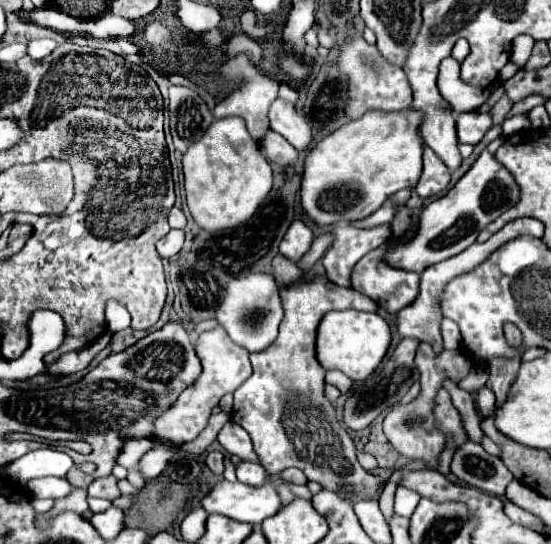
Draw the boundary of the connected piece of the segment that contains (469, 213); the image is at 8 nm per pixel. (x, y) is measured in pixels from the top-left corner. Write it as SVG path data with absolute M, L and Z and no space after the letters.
M484 149L482 155L476 159L476 163L470 167L470 171L444 197L432 201L428 207L422 209L420 227L416 235L408 243L396 243L388 251L386 261L398 269L422 273L426 267L462 253L476 241L478 233L488 223L498 219L504 213L504 209L508 211L518 201L520 201L520 187L514 181L514 175L494 157L494 153Z

